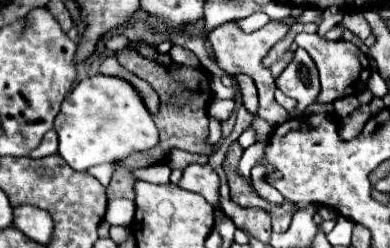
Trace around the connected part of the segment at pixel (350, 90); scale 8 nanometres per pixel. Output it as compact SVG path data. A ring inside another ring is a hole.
M297 34L295 42L297 42L297 46L305 48L311 54L313 62L319 68L321 94L317 96L317 104L333 104L337 98L355 96L355 94L359 94L367 88L367 82L369 82L369 76L371 76L369 58L353 42L347 42L347 40L331 42L331 40L317 36L317 34Z

